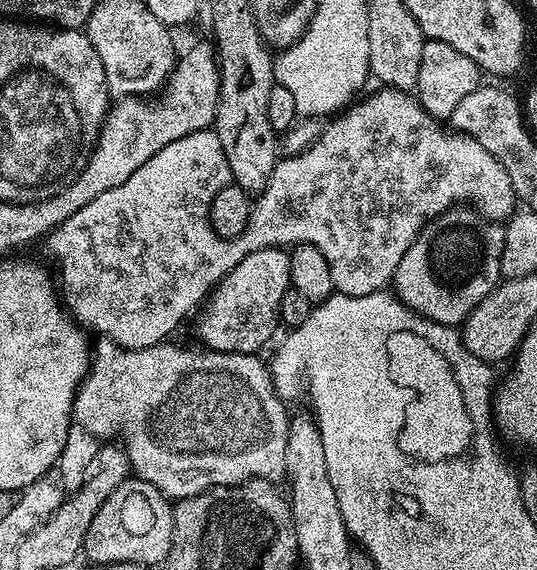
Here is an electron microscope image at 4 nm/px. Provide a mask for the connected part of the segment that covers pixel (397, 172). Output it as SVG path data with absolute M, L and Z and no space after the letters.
M387 86L378 90L380 91L372 92L367 99L359 98L353 105L347 106L340 114L331 118L327 122L331 123L327 127L323 126L318 132L318 138L310 146L305 147L299 155L286 155L279 158L272 177L266 183L265 191L253 200L248 233L235 239L218 238L210 221L186 219L186 214L182 211L184 196L178 192L178 175L194 175L198 172L198 138L201 137L203 132L197 131L188 137L180 137L176 141L172 141L172 145L164 145L164 149L160 149L160 153L156 153L156 157L144 161L144 165L140 165L140 169L136 169L136 173L132 173L132 177L128 177L128 181L124 181L124 185L116 185L112 189L108 189L108 193L100 193L100 197L92 197L92 201L88 201L88 205L84 205L81 211L72 213L72 217L68 217L68 221L64 221L60 226L55 227L49 235L45 236L46 251L58 262L59 275L56 275L56 279L60 284L60 295L64 300L66 310L74 316L74 320L83 328L89 329L91 332L94 330L95 336L110 339L116 345L128 349L144 349L157 343L167 342L173 336L170 334L190 314L193 316L203 306L204 300L218 286L218 282L248 253L256 253L262 247L286 249L291 245L300 243L316 245L316 249L320 249L320 253L324 253L324 257L328 261L328 269L332 269L332 281L337 294L367 295L383 290L393 280L396 265L400 265L400 261L404 261L404 253L408 253L412 241L416 241L418 234L437 215L443 215L445 211L459 205L473 207L479 215L482 215L488 221L506 221L509 220L511 215L515 214L520 200L518 194L512 189L512 180L508 178L508 169L504 169L504 165L500 165L500 161L496 161L496 157L492 157L492 153L488 153L488 149L484 149L484 145L480 145L480 141L476 141L471 135L463 135L461 131L447 129L439 120L423 109L422 104L409 90L398 90Z

